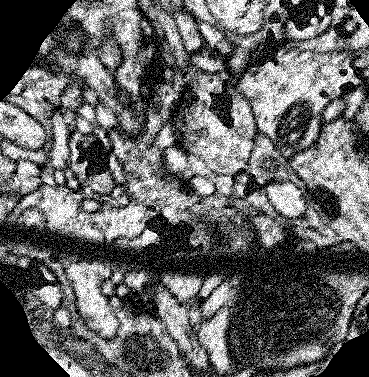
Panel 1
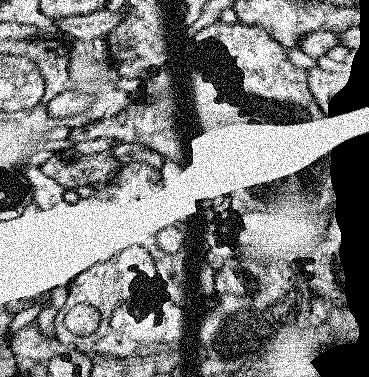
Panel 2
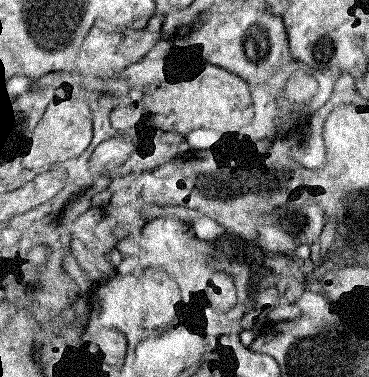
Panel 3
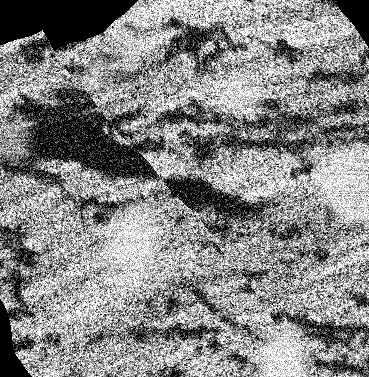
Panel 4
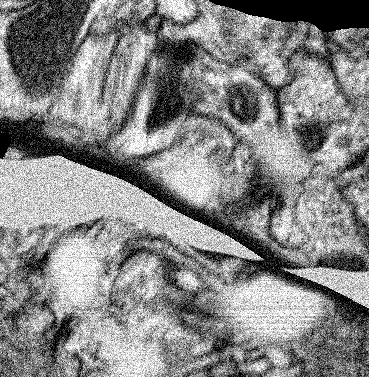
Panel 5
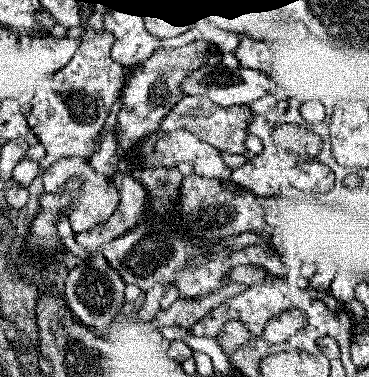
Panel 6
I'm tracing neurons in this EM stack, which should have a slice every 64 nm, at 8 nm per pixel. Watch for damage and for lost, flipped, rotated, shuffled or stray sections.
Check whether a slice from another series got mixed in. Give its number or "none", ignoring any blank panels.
4

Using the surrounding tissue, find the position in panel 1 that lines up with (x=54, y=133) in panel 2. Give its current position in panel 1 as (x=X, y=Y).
(x=103, y=118)

